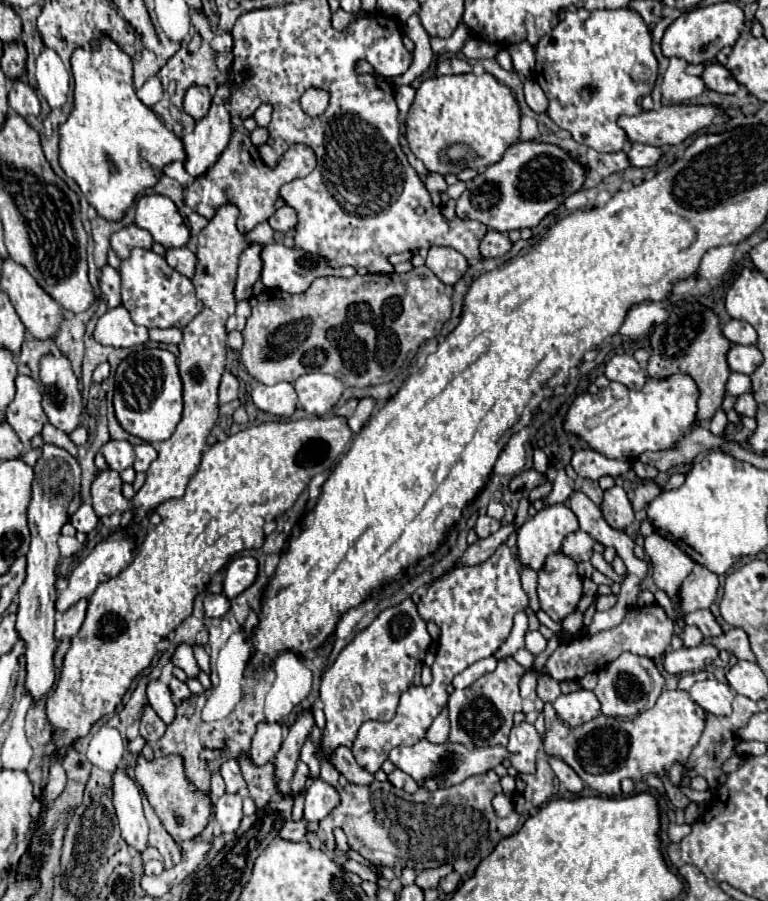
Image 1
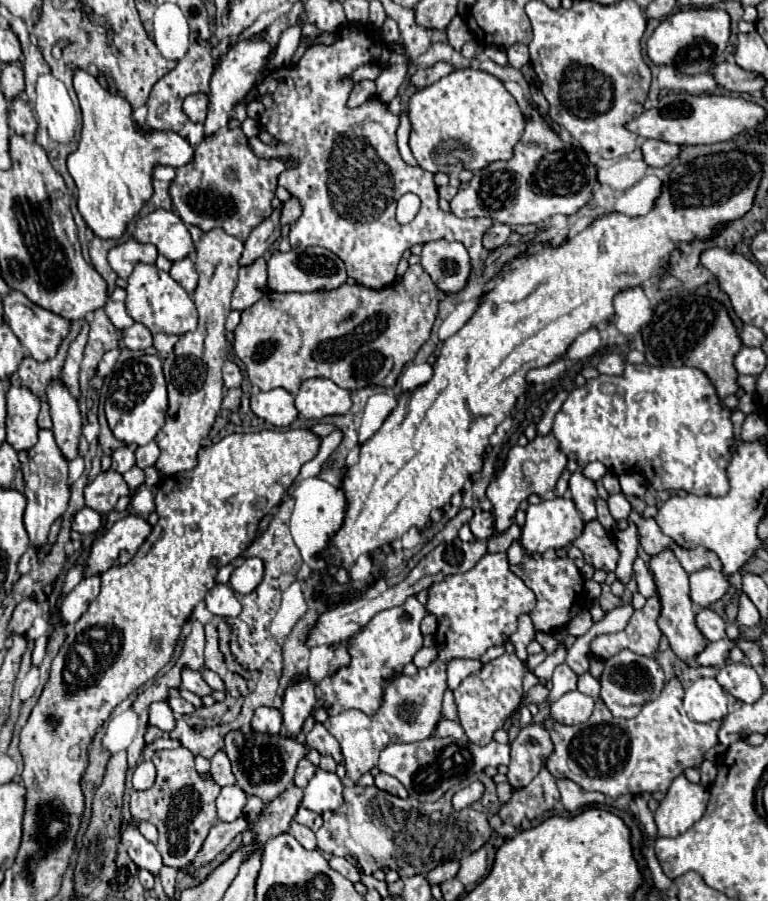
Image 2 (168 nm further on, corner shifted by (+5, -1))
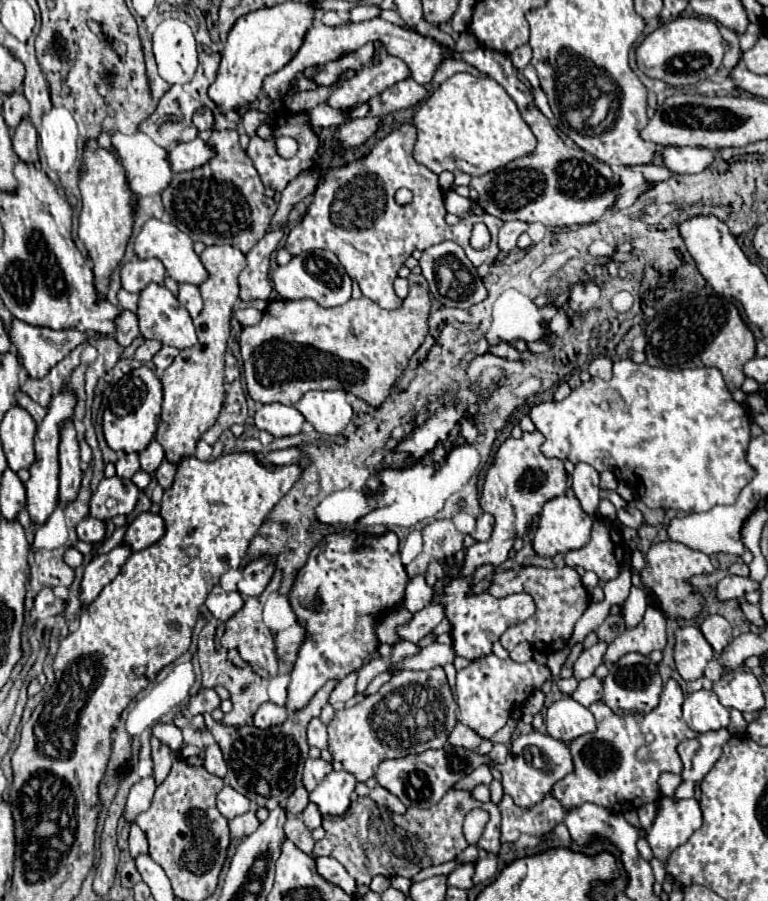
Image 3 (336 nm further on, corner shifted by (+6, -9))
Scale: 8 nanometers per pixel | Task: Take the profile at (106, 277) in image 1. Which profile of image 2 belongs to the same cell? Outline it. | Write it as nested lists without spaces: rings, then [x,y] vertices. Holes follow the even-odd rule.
[[[115,288],[111,294],[109,294],[109,302],[105,306],[105,312],[109,316],[109,320],[113,322],[115,328],[123,330],[123,328],[129,328],[133,326],[135,322],[129,318],[127,310],[125,310],[125,290],[123,288]]]

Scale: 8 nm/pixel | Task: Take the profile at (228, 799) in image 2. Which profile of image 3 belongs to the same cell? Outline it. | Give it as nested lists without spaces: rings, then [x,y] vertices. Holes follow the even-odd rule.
[[[224,786],[222,792],[218,794],[218,810],[226,820],[232,820],[250,810],[250,800],[240,792],[236,792],[234,788]]]

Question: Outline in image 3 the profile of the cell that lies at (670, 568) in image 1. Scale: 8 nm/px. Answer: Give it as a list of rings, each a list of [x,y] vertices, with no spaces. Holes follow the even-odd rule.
[[[684,626],[674,632],[676,670],[684,680],[696,680],[704,674],[706,664],[714,658],[714,650],[702,632],[694,626]]]

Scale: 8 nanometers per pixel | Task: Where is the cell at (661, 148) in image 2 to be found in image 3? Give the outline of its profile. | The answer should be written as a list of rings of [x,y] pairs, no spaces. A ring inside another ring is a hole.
[[[666,146],[662,150],[662,162],[664,168],[676,172],[676,174],[696,174],[702,172],[710,162],[714,160],[714,152],[708,148],[674,148]]]

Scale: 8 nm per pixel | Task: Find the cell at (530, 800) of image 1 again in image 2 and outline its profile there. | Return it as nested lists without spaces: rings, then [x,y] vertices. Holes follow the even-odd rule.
[[[543,768],[543,772],[539,772],[539,776],[535,776],[535,780],[527,788],[513,790],[511,800],[501,806],[499,818],[503,824],[519,828],[523,820],[535,820],[543,812],[553,810],[557,800],[559,790],[555,778]]]

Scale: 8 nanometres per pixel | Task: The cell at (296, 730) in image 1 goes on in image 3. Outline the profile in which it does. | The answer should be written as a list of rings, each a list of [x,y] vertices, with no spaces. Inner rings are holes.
[[[356,532],[330,534],[310,552],[308,562],[298,572],[290,592],[290,604],[298,622],[310,632],[310,638],[302,644],[290,674],[288,710],[296,712],[306,708],[312,696],[328,680],[342,680],[352,670],[362,668],[376,658],[376,620],[380,620],[384,610],[402,602],[406,584],[408,576],[400,562],[398,538],[392,532],[382,538],[360,538]],[[358,544],[364,544],[366,548],[354,552],[354,546]]]

